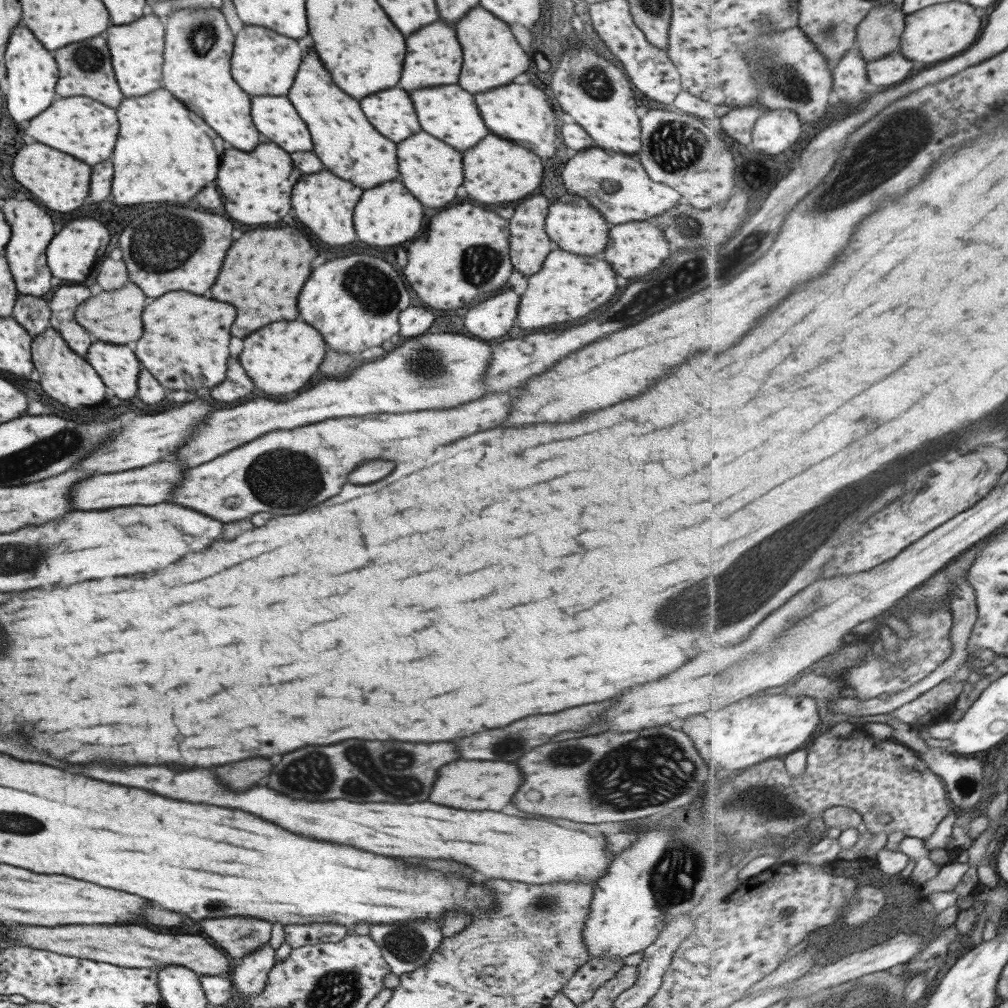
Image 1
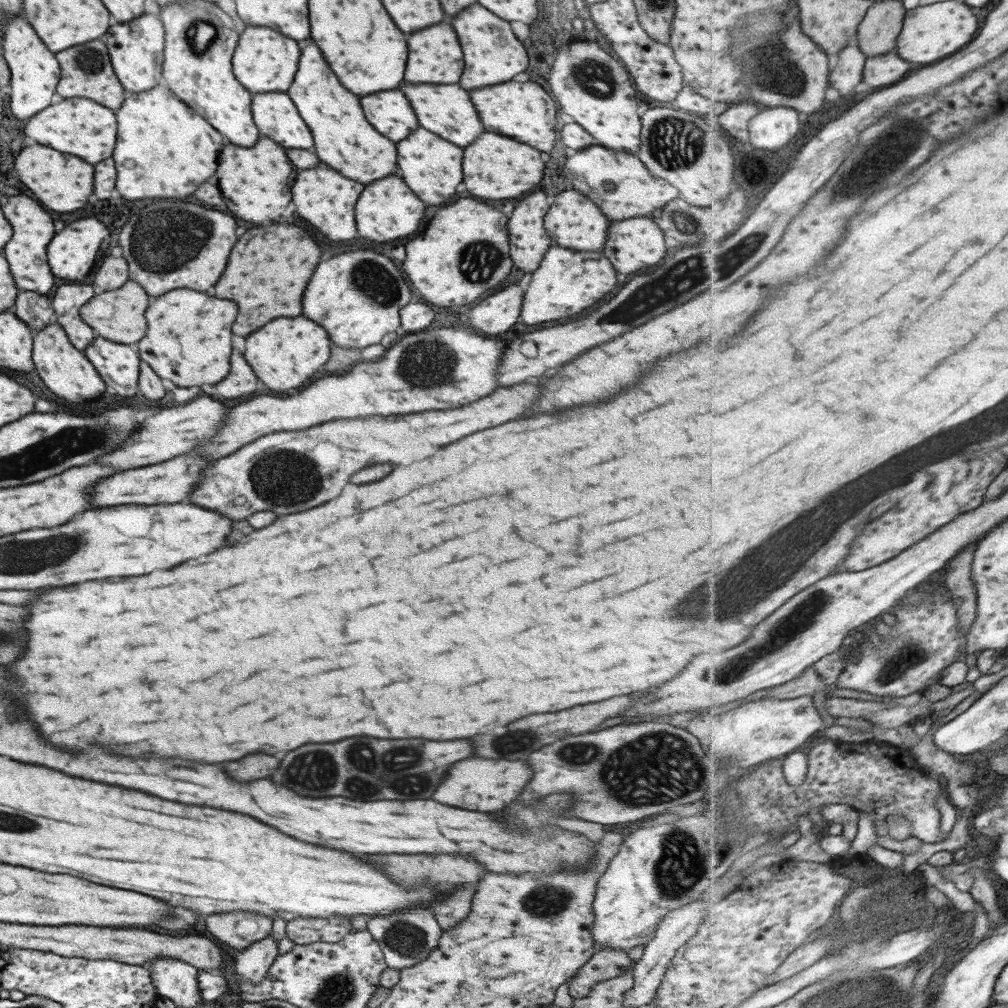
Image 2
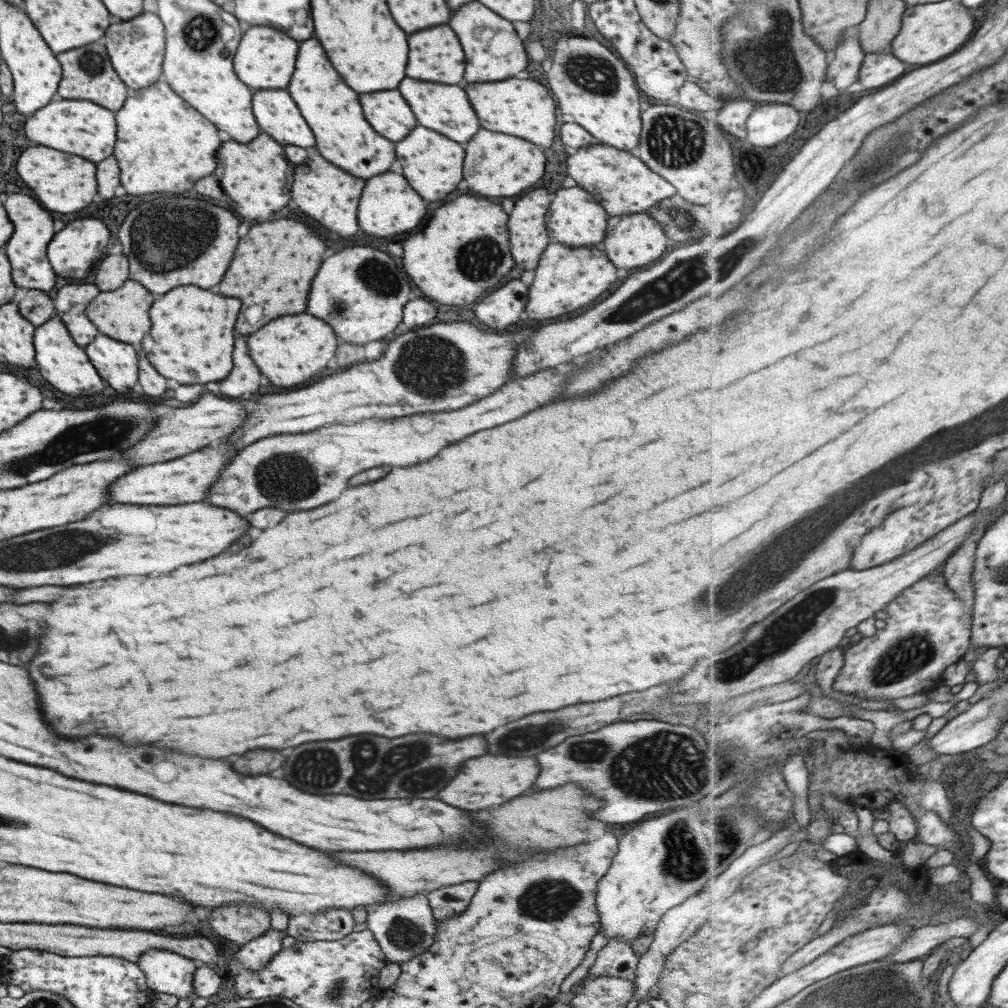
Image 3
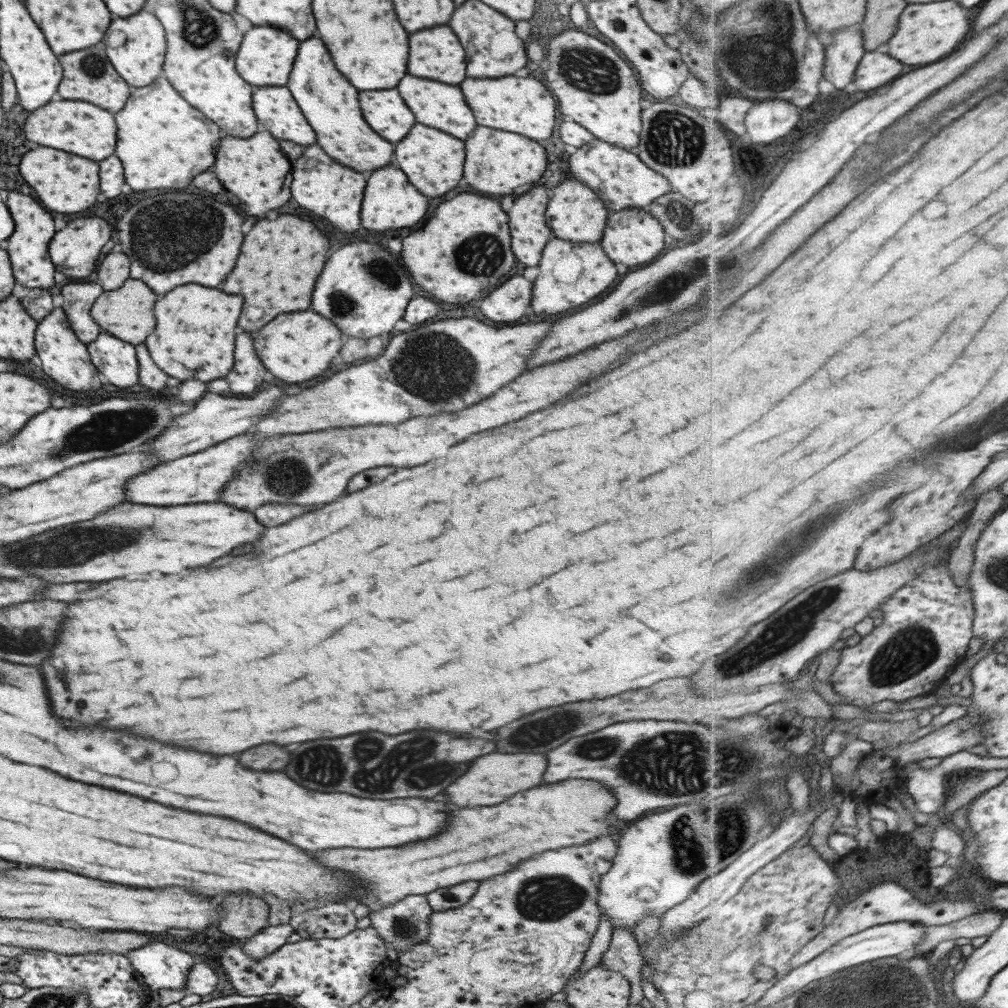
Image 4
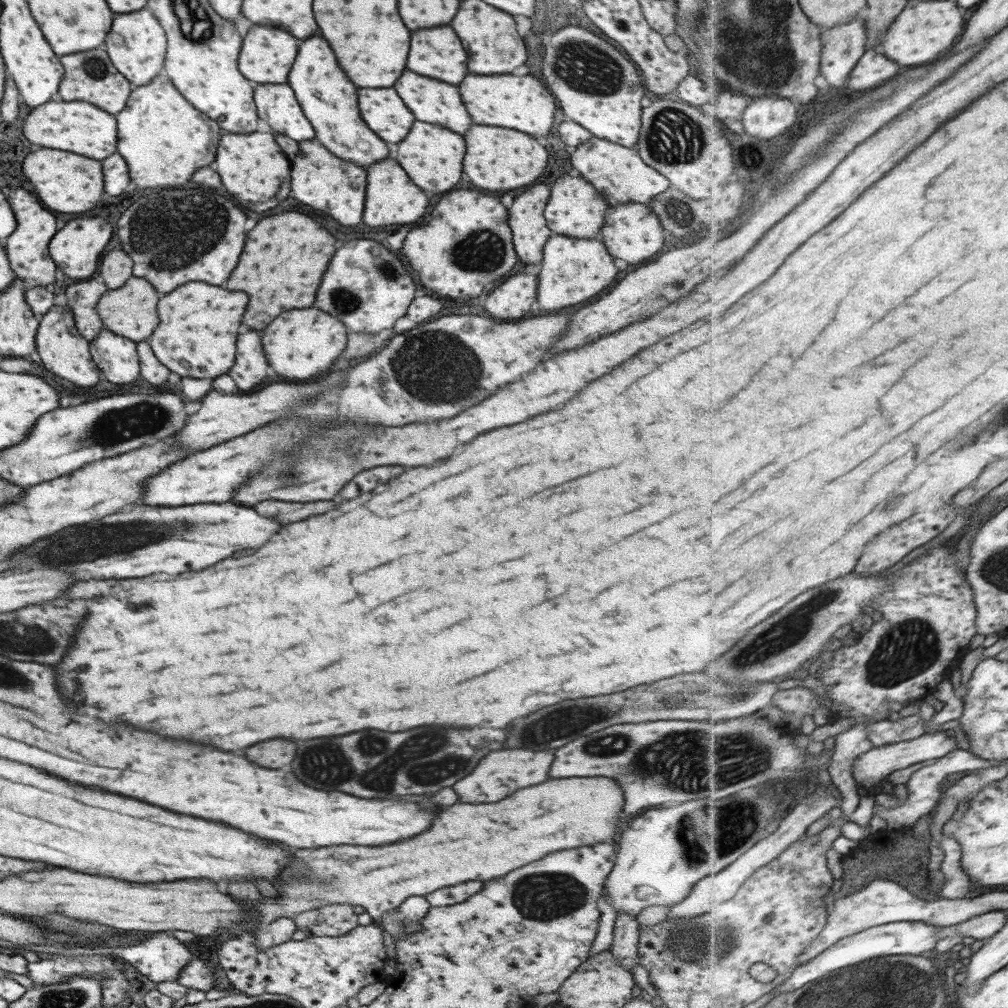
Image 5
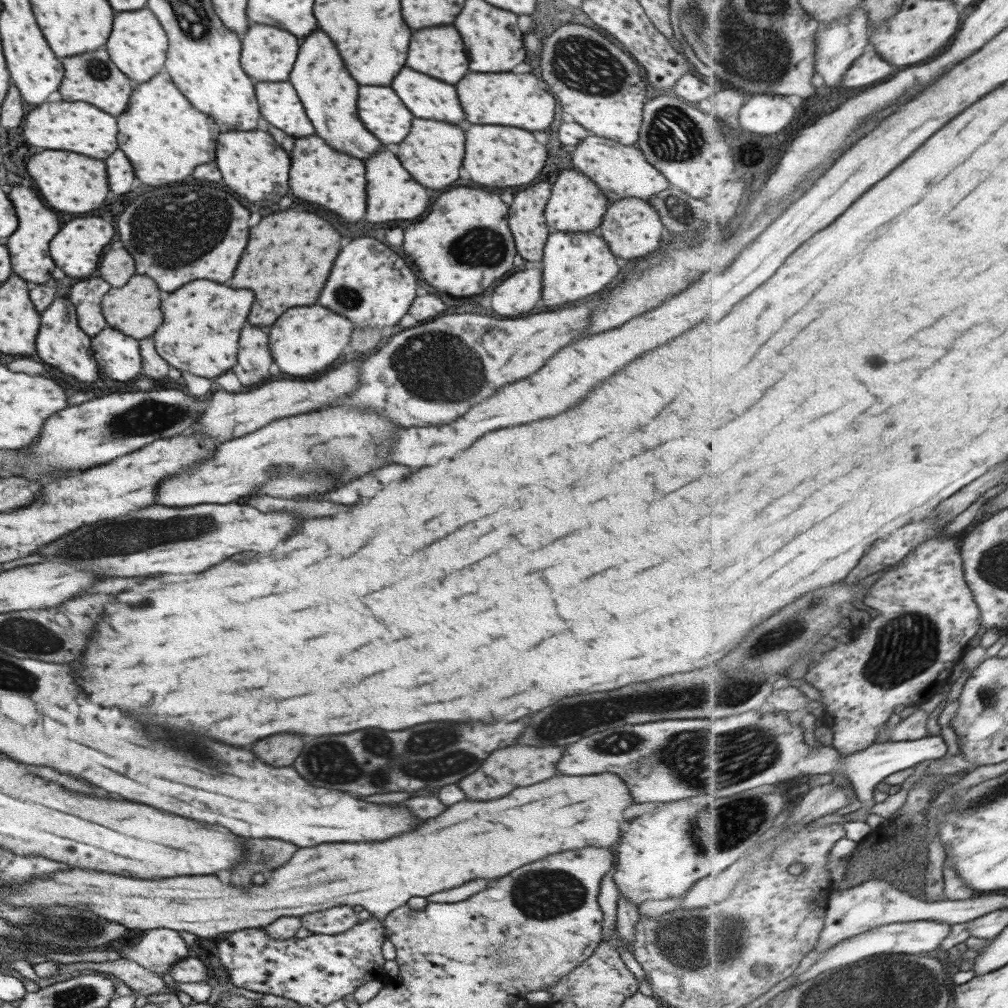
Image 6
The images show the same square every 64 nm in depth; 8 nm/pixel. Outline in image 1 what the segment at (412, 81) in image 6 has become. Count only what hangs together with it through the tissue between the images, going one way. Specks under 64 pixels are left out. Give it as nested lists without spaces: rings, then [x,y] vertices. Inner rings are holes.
[[[457,84],[413,90],[409,94],[411,94],[411,102],[413,102],[413,108],[415,108],[419,126],[421,126],[420,130],[425,130],[427,134],[435,136],[441,142],[453,146],[455,150],[463,152],[463,150],[475,146],[487,134],[487,130],[485,130],[485,126],[479,118],[479,112],[475,108],[473,96],[467,94],[465,90],[461,90]]]

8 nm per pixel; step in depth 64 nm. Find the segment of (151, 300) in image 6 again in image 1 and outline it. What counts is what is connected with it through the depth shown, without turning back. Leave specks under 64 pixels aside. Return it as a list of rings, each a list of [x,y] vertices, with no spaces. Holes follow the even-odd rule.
[[[127,282],[119,290],[100,291],[94,290],[87,300],[77,305],[74,319],[92,336],[93,340],[111,343],[114,345],[132,345],[139,340],[143,326],[141,326],[141,312],[143,312],[145,296],[143,292]]]

